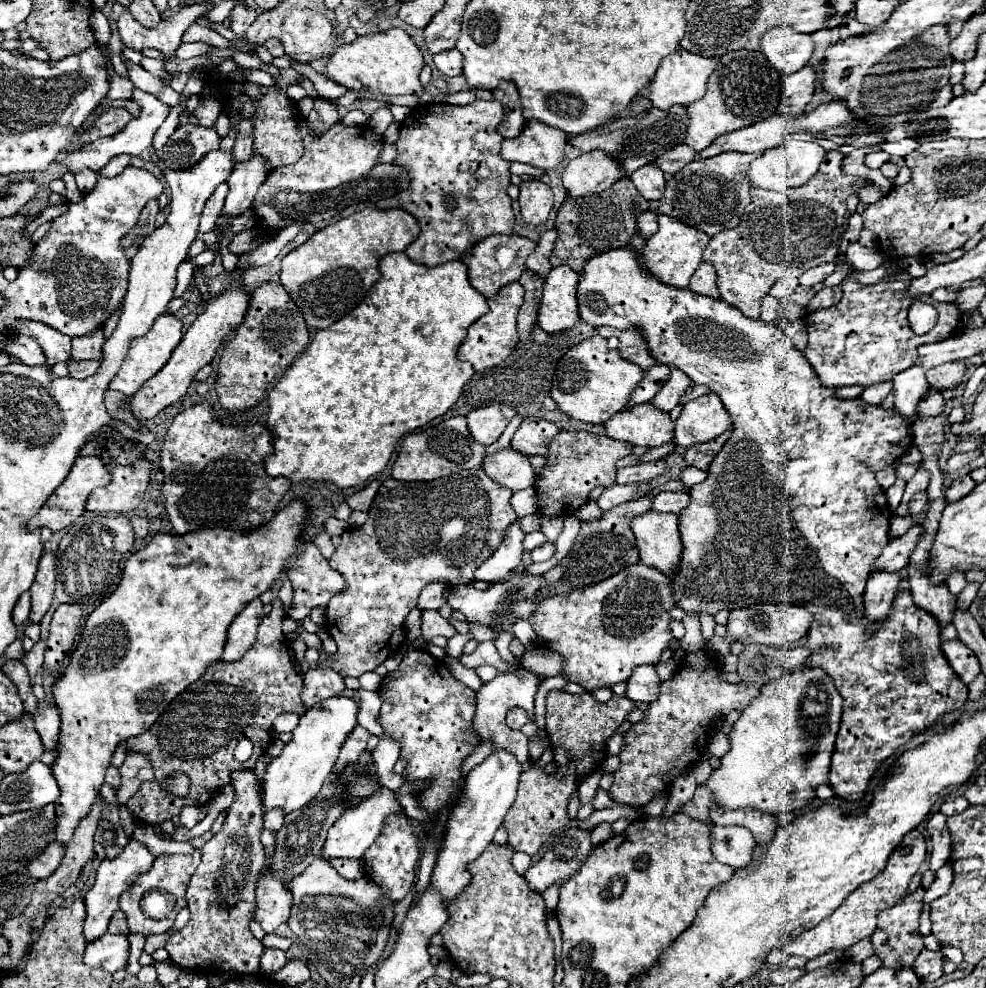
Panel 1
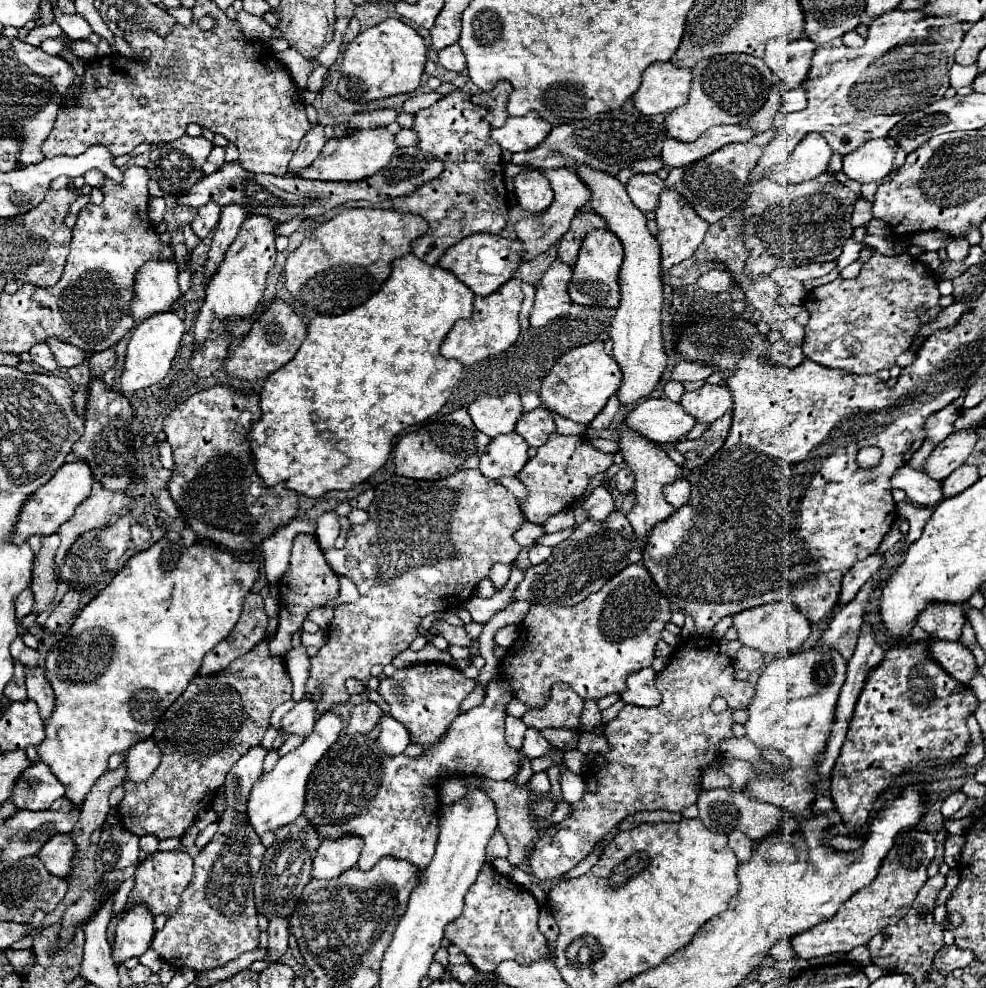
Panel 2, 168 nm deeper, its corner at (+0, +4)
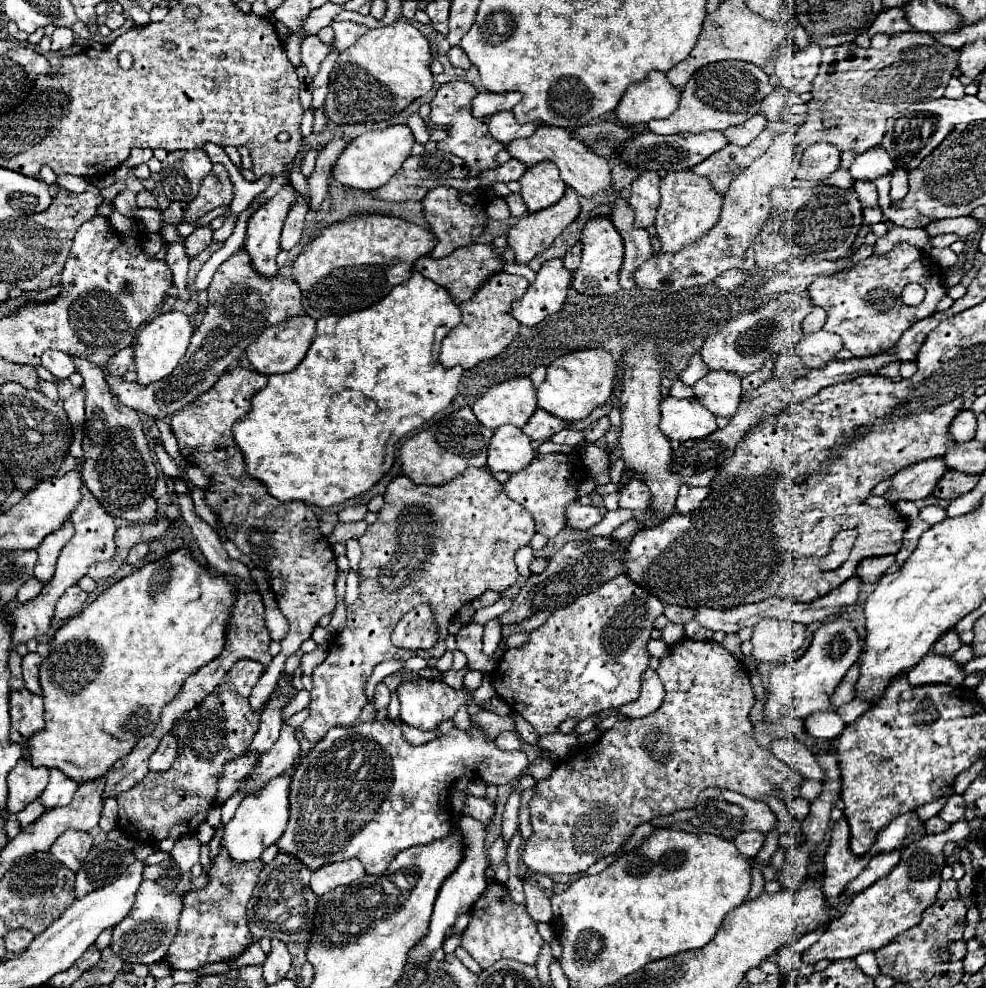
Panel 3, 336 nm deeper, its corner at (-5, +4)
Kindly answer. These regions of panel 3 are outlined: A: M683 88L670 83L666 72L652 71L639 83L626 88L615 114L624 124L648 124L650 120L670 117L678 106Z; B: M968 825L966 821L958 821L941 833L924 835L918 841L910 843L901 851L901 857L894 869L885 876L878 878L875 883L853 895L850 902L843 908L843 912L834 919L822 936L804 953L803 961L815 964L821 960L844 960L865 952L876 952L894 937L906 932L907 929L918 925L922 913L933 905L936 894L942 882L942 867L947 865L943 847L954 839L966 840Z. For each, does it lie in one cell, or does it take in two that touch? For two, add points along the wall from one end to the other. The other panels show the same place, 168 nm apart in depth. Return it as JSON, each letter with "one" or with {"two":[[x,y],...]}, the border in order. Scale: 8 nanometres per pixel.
{"A":"one","B":"one"}

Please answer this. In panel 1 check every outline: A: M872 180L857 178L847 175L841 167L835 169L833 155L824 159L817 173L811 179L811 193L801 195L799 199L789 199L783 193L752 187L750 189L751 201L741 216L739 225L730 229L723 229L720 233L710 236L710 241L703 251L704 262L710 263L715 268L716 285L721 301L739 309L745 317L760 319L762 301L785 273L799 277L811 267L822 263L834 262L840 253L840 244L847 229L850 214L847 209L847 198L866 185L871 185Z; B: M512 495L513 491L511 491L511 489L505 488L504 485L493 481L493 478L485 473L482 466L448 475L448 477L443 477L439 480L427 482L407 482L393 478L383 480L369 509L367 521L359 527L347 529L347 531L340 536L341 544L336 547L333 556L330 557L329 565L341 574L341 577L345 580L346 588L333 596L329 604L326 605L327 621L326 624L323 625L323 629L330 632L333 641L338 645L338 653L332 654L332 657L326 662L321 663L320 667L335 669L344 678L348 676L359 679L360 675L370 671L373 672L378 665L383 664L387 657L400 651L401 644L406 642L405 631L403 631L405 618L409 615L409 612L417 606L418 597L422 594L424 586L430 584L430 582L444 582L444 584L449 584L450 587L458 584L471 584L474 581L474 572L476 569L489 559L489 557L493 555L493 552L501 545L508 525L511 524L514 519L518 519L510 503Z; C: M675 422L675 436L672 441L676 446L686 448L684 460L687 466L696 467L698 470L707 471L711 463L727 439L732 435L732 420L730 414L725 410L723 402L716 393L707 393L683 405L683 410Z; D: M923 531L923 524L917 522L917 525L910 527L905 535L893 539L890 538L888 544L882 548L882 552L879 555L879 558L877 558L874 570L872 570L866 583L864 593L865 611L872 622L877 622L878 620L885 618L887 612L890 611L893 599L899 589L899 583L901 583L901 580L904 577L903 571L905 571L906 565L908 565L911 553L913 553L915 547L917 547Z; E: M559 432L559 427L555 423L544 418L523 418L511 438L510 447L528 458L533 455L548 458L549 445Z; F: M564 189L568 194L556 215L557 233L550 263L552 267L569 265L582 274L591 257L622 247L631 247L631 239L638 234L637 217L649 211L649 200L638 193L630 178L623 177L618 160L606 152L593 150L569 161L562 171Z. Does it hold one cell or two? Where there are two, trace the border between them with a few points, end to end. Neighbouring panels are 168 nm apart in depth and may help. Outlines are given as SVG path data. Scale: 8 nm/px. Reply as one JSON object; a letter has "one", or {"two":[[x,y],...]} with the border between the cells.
{"A":"one","B":"one","C":{"two":[[731,428],[727,428],[710,440],[693,444],[686,448]]},"D":{"two":[[874,570],[884,568],[897,570],[902,573]]},"E":"one","F":{"two":[[623,177],[603,191],[587,195],[568,196]]}}

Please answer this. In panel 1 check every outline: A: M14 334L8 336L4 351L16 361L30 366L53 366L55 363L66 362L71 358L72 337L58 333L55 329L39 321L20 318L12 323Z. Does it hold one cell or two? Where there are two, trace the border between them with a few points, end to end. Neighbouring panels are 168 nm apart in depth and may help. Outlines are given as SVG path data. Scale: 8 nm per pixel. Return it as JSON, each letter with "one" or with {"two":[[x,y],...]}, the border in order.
{"A":{"two":[[14,332],[30,336],[40,347],[47,364]]}}

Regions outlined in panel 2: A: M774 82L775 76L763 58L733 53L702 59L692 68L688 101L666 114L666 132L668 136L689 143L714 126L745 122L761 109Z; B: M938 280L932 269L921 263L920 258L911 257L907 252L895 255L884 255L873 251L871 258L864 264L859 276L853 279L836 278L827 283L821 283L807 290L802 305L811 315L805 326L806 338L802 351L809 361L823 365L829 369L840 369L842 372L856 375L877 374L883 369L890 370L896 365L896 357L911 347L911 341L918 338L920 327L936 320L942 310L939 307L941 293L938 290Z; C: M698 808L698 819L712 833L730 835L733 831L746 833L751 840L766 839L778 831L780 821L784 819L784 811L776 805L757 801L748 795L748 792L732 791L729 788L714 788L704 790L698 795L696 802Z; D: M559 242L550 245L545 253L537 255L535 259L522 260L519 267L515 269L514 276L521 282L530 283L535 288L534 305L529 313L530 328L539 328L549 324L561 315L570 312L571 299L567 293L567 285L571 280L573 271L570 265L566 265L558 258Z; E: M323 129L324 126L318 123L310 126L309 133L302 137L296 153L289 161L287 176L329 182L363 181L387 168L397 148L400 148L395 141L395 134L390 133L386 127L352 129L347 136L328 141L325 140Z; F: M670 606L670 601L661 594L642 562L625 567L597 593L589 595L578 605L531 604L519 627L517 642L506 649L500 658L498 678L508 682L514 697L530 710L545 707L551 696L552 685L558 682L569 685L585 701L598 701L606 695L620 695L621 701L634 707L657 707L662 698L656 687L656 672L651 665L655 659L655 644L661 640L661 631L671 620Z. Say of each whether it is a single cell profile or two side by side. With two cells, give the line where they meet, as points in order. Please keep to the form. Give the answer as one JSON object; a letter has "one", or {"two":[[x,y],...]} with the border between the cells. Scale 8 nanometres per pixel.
{"A":"one","B":"one","C":"one","D":{"two":[[557,258],[546,268],[540,277],[541,279],[534,286]]},"E":{"two":[[326,141],[313,162],[300,175]]},"F":{"two":[[650,667],[645,666],[633,672],[626,679],[626,688],[620,695]]}}

